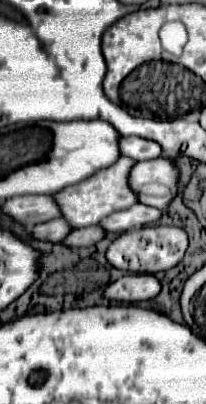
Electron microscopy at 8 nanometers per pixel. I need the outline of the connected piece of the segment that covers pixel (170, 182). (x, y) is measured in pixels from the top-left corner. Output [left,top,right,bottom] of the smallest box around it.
[129,158,177,210]

